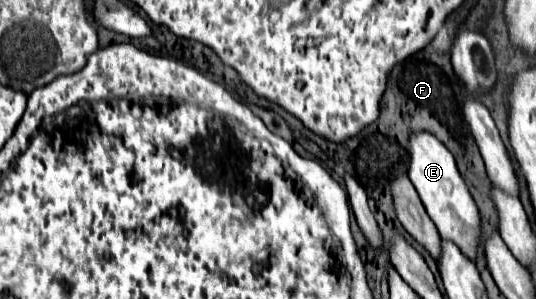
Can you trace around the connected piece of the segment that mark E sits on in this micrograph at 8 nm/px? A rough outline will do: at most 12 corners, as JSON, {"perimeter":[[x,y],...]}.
{"perimeter":[[409,138],[409,178],[443,240],[475,262],[479,208],[453,154]]}

